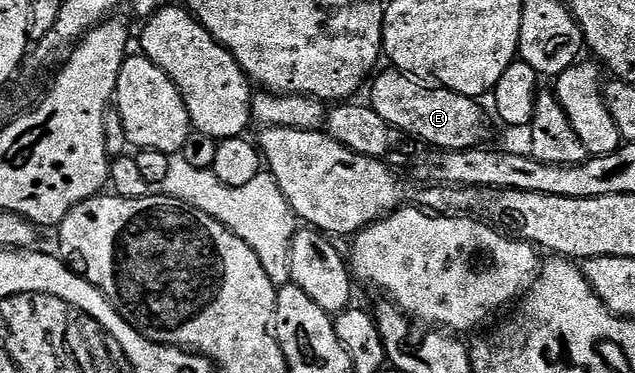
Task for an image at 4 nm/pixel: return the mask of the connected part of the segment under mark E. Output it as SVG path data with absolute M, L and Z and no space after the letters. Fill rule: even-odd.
M388 69L381 76L378 74L368 88L368 102L395 129L404 131L414 140L422 139L433 149L458 151L476 147L482 142L485 131L485 115L481 112L480 102L466 95L448 91L445 87L422 85L414 81L404 71Z

